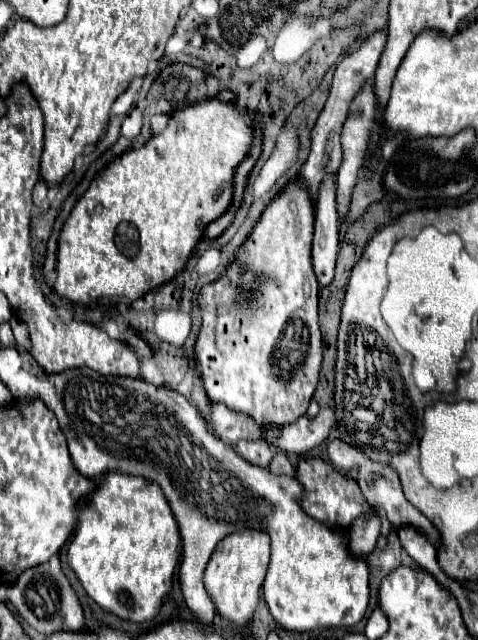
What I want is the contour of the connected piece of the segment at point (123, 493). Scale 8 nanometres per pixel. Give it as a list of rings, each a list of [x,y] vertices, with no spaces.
[[[110,472],[92,496],[78,506],[78,526],[68,546],[68,564],[80,578],[84,590],[104,610],[122,620],[146,622],[154,618],[172,590],[172,576],[180,562],[180,532],[174,512],[170,510],[158,484],[130,474]]]

